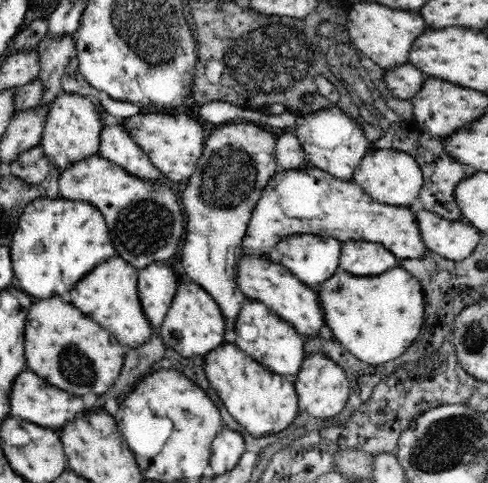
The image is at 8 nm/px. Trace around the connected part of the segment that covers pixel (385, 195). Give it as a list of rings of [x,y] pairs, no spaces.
[[[372,150],[362,160],[354,171],[354,182],[368,192],[374,200],[391,206],[409,207],[418,198],[422,188],[422,170],[416,160],[398,150]]]

